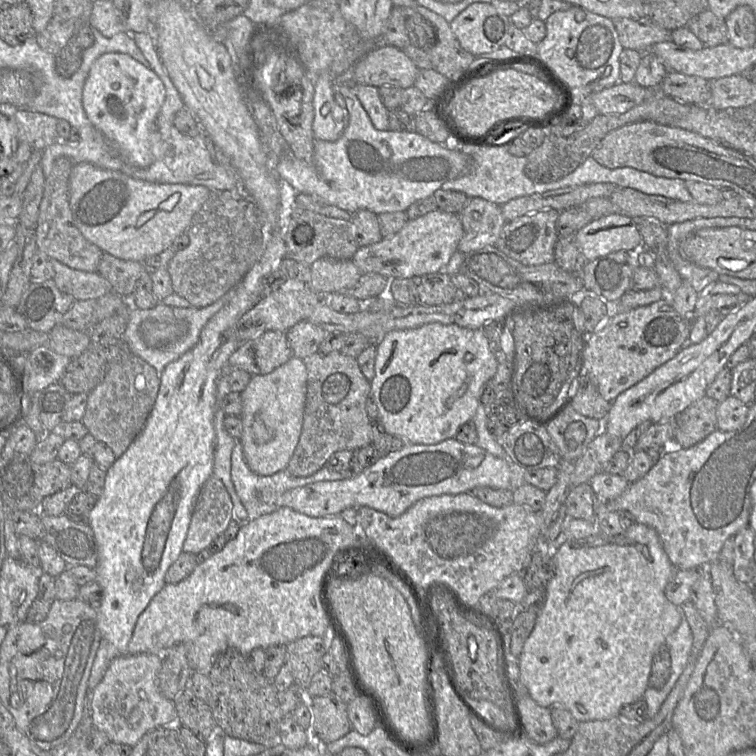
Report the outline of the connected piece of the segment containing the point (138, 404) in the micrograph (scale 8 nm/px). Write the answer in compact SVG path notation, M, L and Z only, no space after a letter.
M129 354L113 363L103 381L88 393L81 421L97 441L113 450L116 458L126 452L144 428L159 393L160 375L142 358Z

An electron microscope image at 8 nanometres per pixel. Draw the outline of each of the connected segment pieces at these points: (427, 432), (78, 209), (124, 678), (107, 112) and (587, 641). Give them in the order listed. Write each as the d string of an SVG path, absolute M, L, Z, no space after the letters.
M429 323L414 329L390 331L374 345L377 356L371 396L386 432L400 437L406 444L433 445L455 438L458 428L473 419L484 386L497 369L496 358L482 329Z
M85 162L74 164L69 177L69 204L80 232L103 252L128 261L144 262L170 247L177 237L186 232L211 192L205 186L148 182Z
M140 653L134 655L129 655L129 654L119 655L115 657L112 661L110 661L109 666L103 676L103 679L95 687L95 689L92 692L89 692L87 688L87 694L85 697L85 711L90 711L90 716L92 717L93 726L96 727L98 730L104 732L108 736L110 742L134 747L146 733L151 732L157 727L178 724L177 712L174 707L173 701L166 699L159 690L158 673L161 669L161 664L162 664L162 654Z
M105 53L92 64L83 88L83 108L93 125L129 164L145 168L167 153L156 127L165 87L150 68L124 53Z
M637 522L619 535L611 536L598 532L586 538L569 538L557 550L551 548L551 556L553 558L553 576L545 587L545 601L519 656L521 681L527 688L528 695L539 706L545 708L562 706L579 723L616 717L623 706L643 699L644 692L649 686L653 656L666 643L667 637L677 629L683 619L681 609L665 596L666 585L676 569L664 551L657 532L653 528Z

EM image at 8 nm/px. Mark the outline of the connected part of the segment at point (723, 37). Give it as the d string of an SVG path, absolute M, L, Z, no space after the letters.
M709 9L691 18L687 27L706 47L728 43L725 20L716 16Z

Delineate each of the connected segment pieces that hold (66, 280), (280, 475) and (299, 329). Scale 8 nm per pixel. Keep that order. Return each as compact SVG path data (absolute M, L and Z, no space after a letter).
M51 259L51 263L56 286L60 291L72 295L76 301L98 299L113 291L110 282L98 272L76 270L56 259Z
M236 441L236 445L232 451L232 456L231 456L232 482L233 482L233 485L234 485L234 488L235 488L235 491L236 491L238 497L240 498L241 502L243 503L244 507L246 508L246 510L248 511L248 513L250 515L250 519L259 517L259 516L264 515L264 514L271 513L274 510L276 510L277 508L281 508L281 507L276 507L276 500L279 496L281 496L283 493L285 493L288 490L302 487L305 485L309 485L309 484L312 484L315 482L343 480L347 477L348 477L347 474L339 473L339 472L336 472L334 470L330 470L327 466L324 466L319 471L317 471L315 474L308 476L308 477L292 476L291 474L289 474L286 471L286 469L279 471L279 472L277 472L273 475L270 475L270 476L260 476L260 475L255 474L254 472L252 472L249 469L249 467L245 461L245 458L244 458L243 446L242 446L241 442Z
M303 320L286 332L292 355L306 359L319 353L320 344L328 332L308 320Z

